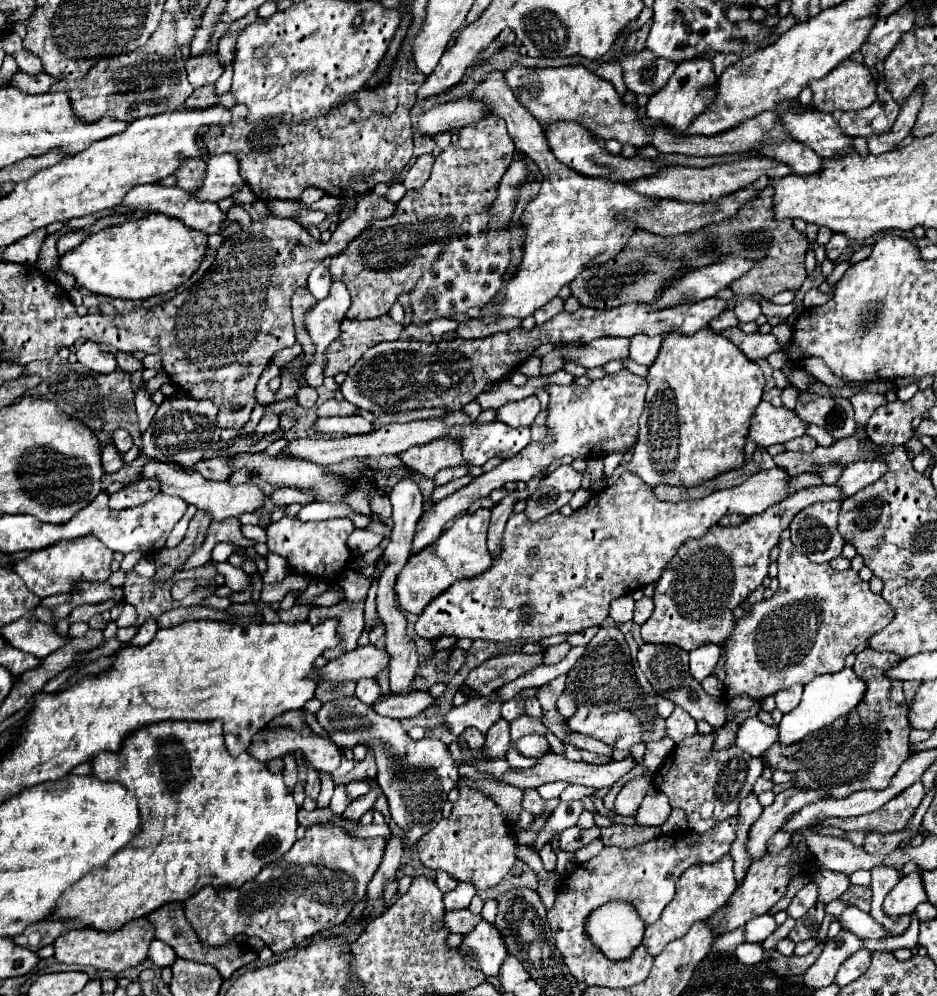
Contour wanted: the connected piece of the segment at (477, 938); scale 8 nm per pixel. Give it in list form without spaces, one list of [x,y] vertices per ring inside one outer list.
[[[480,921],[476,929],[464,937],[460,953],[468,965],[478,967],[488,977],[500,975],[500,967],[508,955],[498,929],[488,921]]]

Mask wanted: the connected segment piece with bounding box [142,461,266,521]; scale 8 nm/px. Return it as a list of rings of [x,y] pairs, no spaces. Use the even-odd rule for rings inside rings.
[[[150,461],[144,467],[142,477],[158,479],[162,493],[182,497],[186,503],[192,503],[198,509],[210,511],[212,519],[216,519],[216,521],[224,521],[224,519],[230,519],[230,517],[240,519],[240,515],[244,515],[244,513],[254,513],[254,511],[262,509],[264,499],[266,499],[264,491],[254,483],[230,485],[226,481],[206,481],[200,473],[186,473],[180,465],[168,465],[168,463],[158,463],[158,461]]]

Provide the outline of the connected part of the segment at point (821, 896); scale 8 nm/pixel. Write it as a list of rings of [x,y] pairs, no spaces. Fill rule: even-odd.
[[[818,871],[814,875],[814,883],[818,885],[818,901],[822,903],[830,903],[838,899],[850,887],[848,875],[836,871]]]

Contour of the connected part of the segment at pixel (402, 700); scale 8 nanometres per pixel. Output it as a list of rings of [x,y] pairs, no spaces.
[[[416,691],[412,695],[388,695],[382,701],[376,701],[372,709],[384,717],[414,717],[422,713],[428,705],[432,705],[434,697],[428,691]]]

